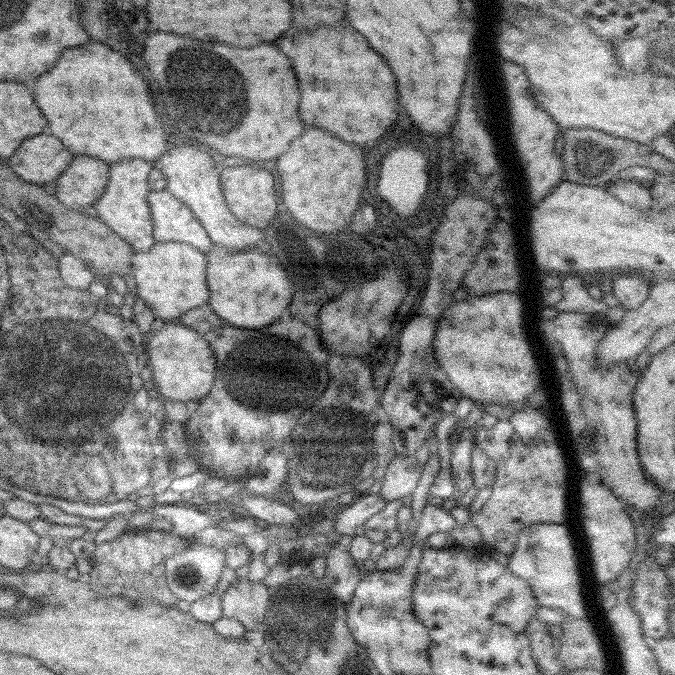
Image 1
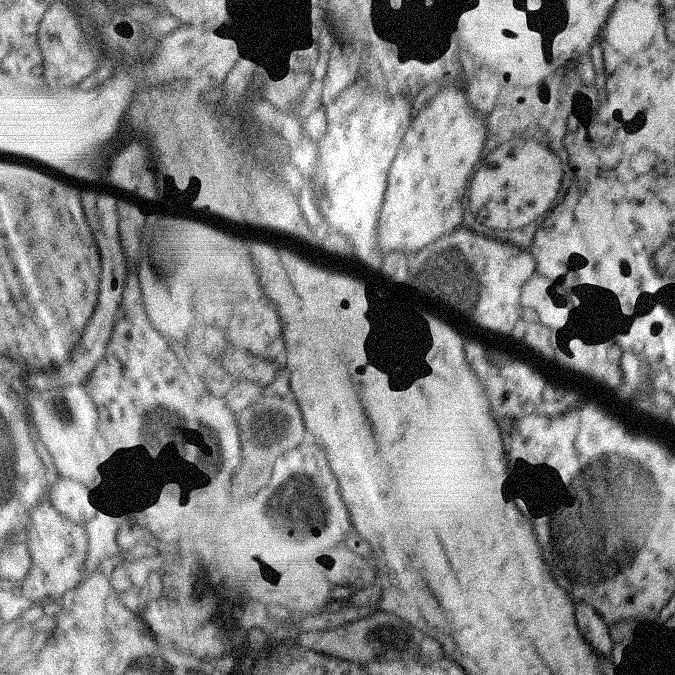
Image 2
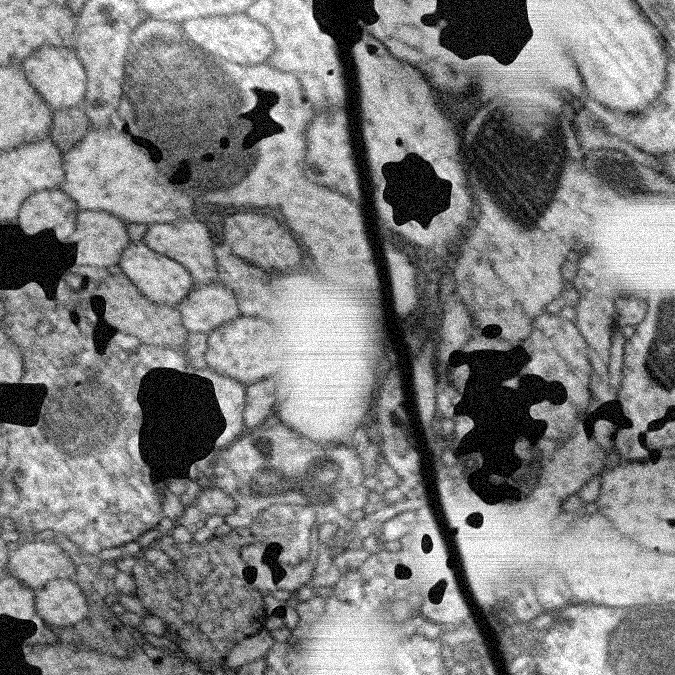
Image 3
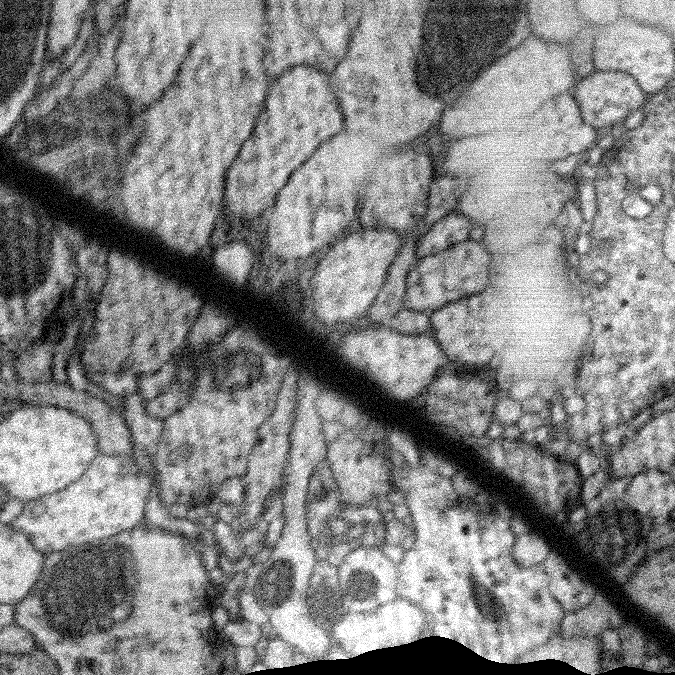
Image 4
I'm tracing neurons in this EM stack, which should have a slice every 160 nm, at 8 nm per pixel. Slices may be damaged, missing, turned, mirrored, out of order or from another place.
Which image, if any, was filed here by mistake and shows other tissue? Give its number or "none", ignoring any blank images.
2

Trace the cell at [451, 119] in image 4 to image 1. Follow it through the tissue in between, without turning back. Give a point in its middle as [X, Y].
[99, 106]

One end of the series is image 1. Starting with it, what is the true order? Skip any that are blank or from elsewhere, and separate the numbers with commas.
1, 3, 4

